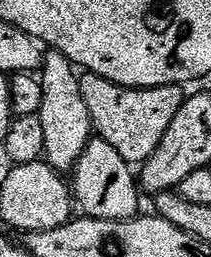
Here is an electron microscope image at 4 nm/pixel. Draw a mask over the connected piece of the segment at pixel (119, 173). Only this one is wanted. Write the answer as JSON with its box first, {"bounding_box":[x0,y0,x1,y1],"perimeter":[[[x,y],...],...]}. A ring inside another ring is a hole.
{"bounding_box":[73,138,141,220],"perimeter":[[[92,138],[85,146],[81,158],[75,163],[73,169],[73,196],[83,207],[83,216],[92,216],[102,220],[132,220],[140,215],[139,196],[141,188],[137,183],[137,176],[133,173],[132,165],[128,164],[109,142]]]}

